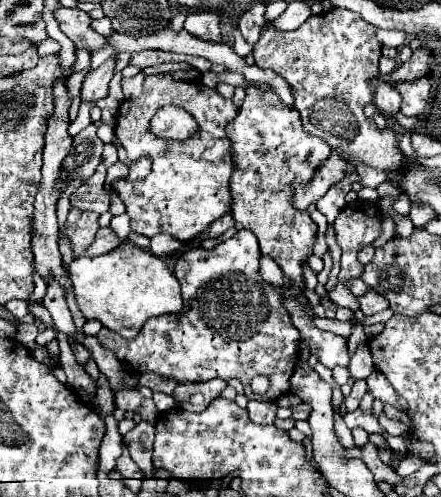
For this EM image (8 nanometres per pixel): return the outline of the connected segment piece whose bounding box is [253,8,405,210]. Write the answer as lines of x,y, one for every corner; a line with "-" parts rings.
335,8
309,18
303,26
291,32
261,30
261,40
253,46
253,56
259,68
271,68
291,84
303,128
337,150
325,164
321,164
307,188
297,188
293,196
297,208
307,210
309,204
323,198
333,184
345,178
351,164
363,162
383,172
401,170
405,166
405,156
399,150
395,132
391,128
379,130
363,114
363,108
375,98
375,82
381,74
381,42
375,38
375,26
351,10

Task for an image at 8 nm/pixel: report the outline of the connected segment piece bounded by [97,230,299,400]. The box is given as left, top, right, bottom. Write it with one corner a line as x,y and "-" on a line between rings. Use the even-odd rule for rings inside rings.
239,230
233,238
211,250
199,246
183,252
175,264
175,276
181,282
185,312
181,316
157,316
157,320
149,320
133,340
121,340
121,336
109,332
109,328
101,328
97,340
133,372
155,372
163,378
175,380
177,384
237,378
243,382
247,398
277,400
281,394
289,392
289,378
298,360
299,332
293,328
285,308
281,308
281,292
273,290
259,276
259,258
257,238
249,230
-
259,374
267,376
271,382
271,388
261,396
251,390
251,380

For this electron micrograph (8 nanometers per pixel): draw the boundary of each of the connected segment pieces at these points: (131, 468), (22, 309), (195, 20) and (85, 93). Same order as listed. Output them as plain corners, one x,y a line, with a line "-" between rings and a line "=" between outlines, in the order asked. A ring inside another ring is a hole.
123,452
123,454
117,458
115,470
117,470
123,478
141,478
141,470
139,470
137,464
131,460
129,452
=
13,299
5,304
7,310
9,310
16,318
22,318
28,314
28,303
23,300
=
193,12
185,20
185,30
209,42
221,42
221,28
217,12
=
115,56
85,76
83,88
81,88
81,102
93,102
95,104
97,100
107,96
109,82
113,78
113,68
115,68

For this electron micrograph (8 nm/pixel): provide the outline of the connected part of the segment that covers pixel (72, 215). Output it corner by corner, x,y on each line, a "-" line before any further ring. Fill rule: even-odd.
77,208
69,210
67,224
65,224
65,234
71,240
75,258
81,256
85,246
89,246
93,242
95,232
99,230
97,216
99,214
95,214
95,212
83,212
83,210
77,210

